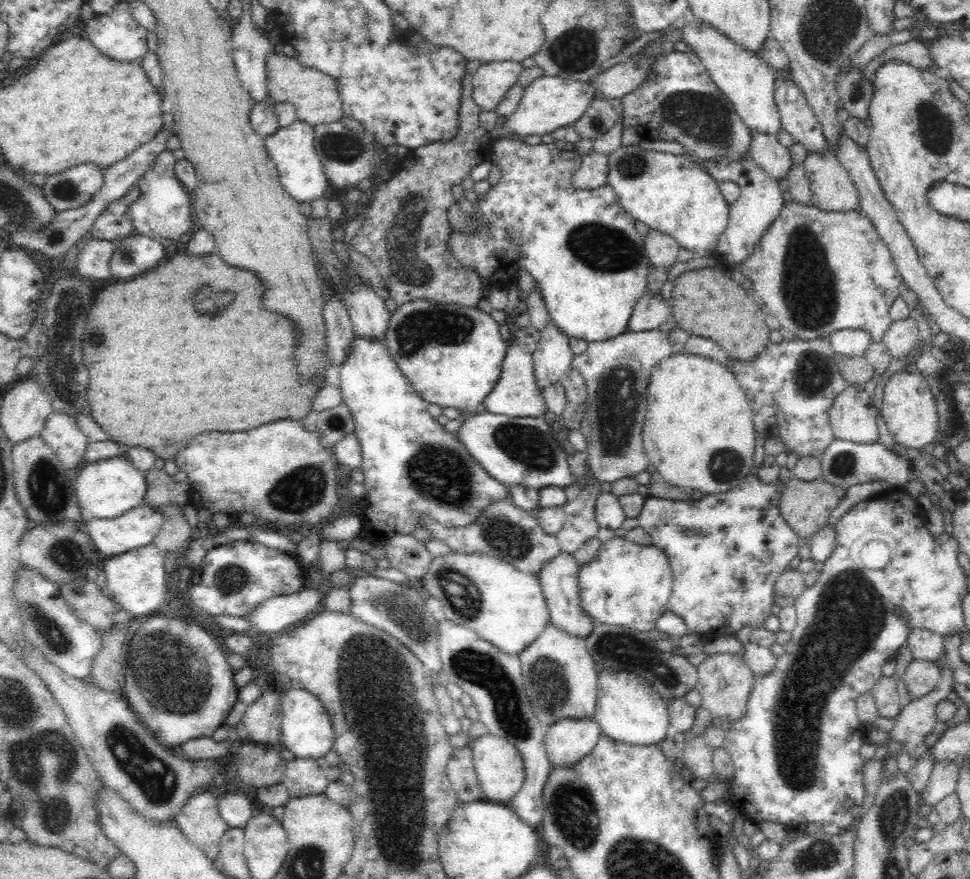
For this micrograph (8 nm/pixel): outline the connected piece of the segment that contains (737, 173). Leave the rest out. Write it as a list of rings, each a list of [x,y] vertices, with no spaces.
[[[647,141],[642,144],[642,147],[656,152],[665,152],[666,154],[682,155],[696,162],[718,184],[730,181],[740,187],[740,196],[729,206],[728,224],[718,238],[716,251],[728,263],[736,265],[744,263],[744,260],[748,258],[748,254],[752,254],[756,242],[762,238],[764,230],[774,222],[774,218],[776,218],[780,208],[782,208],[782,204],[784,204],[778,180],[772,178],[765,170],[762,170],[762,167],[758,166],[749,154],[740,156],[740,158],[716,156],[715,158],[708,158],[708,160],[701,160],[697,156],[686,152],[685,148],[676,141]]]

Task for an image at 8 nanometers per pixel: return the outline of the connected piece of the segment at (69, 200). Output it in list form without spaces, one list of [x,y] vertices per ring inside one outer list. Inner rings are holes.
[[[84,163],[67,168],[64,172],[48,175],[42,195],[57,212],[86,204],[103,184],[102,167]]]

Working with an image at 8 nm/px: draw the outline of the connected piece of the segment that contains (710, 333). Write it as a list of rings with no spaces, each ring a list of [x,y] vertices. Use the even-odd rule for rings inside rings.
[[[706,267],[682,272],[673,282],[670,303],[678,326],[690,335],[712,339],[730,357],[752,360],[769,342],[771,330],[766,326],[765,316],[762,316],[765,310],[758,312],[746,290],[742,290],[722,270]],[[754,314],[756,324],[752,324]]]

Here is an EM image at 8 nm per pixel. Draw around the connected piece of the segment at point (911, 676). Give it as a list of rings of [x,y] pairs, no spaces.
[[[914,658],[909,662],[902,679],[914,699],[924,696],[936,688],[941,678],[938,663],[939,661]]]

